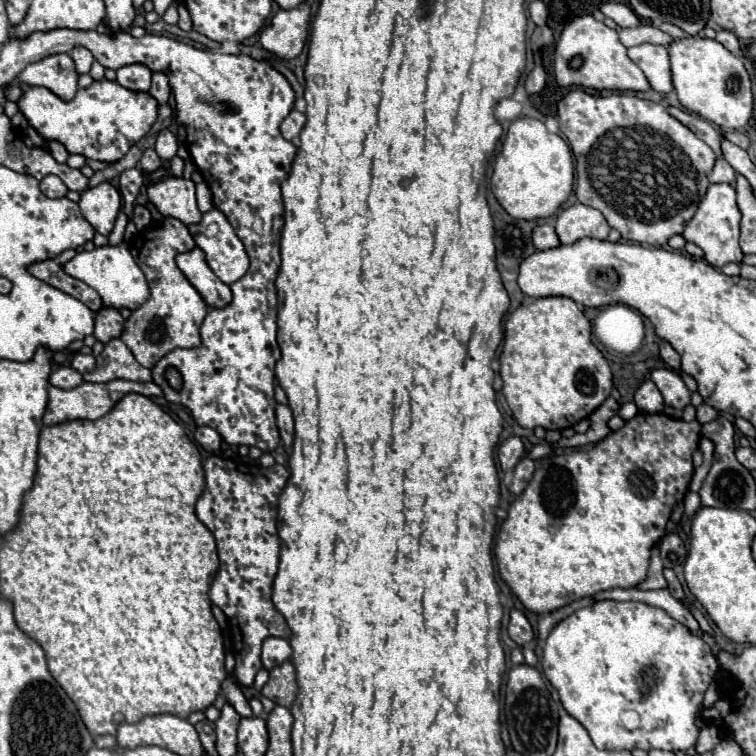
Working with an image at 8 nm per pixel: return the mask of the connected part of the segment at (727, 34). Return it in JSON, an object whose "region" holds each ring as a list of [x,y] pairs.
{"region":[[[720,30],[720,32],[716,34],[716,40],[718,40],[724,48],[728,48],[732,54],[736,54],[736,52],[740,50],[740,42],[738,42],[736,34],[730,32],[730,30]]]}

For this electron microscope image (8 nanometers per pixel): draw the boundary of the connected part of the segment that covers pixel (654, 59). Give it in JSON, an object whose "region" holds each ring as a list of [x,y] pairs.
{"region":[[[638,44],[628,48],[630,60],[640,66],[650,82],[650,88],[662,94],[672,92],[672,74],[668,62],[668,50],[656,44]]]}

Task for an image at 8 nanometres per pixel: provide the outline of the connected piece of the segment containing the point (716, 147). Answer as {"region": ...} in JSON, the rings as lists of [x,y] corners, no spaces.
{"region":[[[666,106],[666,112],[670,114],[670,116],[674,116],[676,120],[680,120],[686,128],[690,128],[700,140],[704,140],[716,154],[720,154],[720,132],[708,122],[708,120],[704,120],[704,118],[700,118],[700,116],[694,116],[694,114],[688,114],[688,112],[684,112],[684,110],[680,110],[680,108],[672,108],[672,106]]]}

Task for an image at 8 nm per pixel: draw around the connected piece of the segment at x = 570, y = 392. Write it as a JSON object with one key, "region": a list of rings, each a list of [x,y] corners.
{"region":[[[564,296],[536,298],[506,318],[500,378],[501,392],[522,428],[570,428],[588,418],[612,390],[612,372],[608,360],[592,344],[588,318],[574,300]]]}

